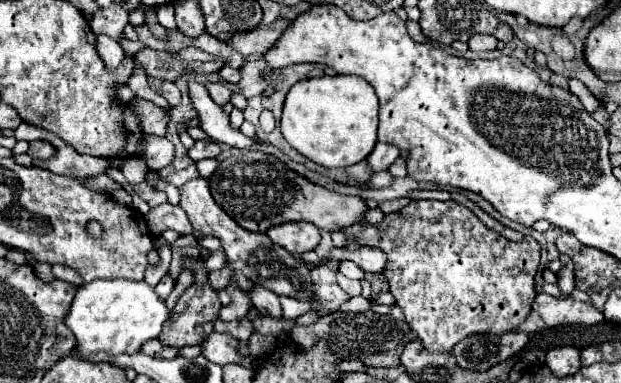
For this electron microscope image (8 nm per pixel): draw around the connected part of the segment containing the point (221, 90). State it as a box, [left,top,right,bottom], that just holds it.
[205,82,231,106]

